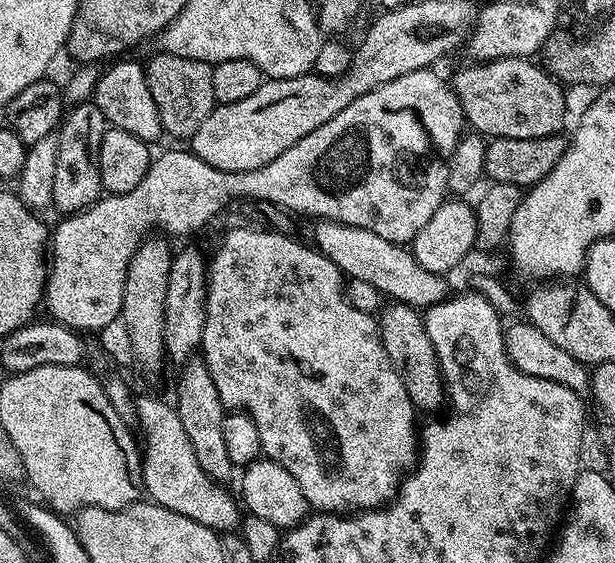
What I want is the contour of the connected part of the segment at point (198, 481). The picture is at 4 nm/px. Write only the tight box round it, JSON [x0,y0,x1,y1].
[135,397,242,531]

